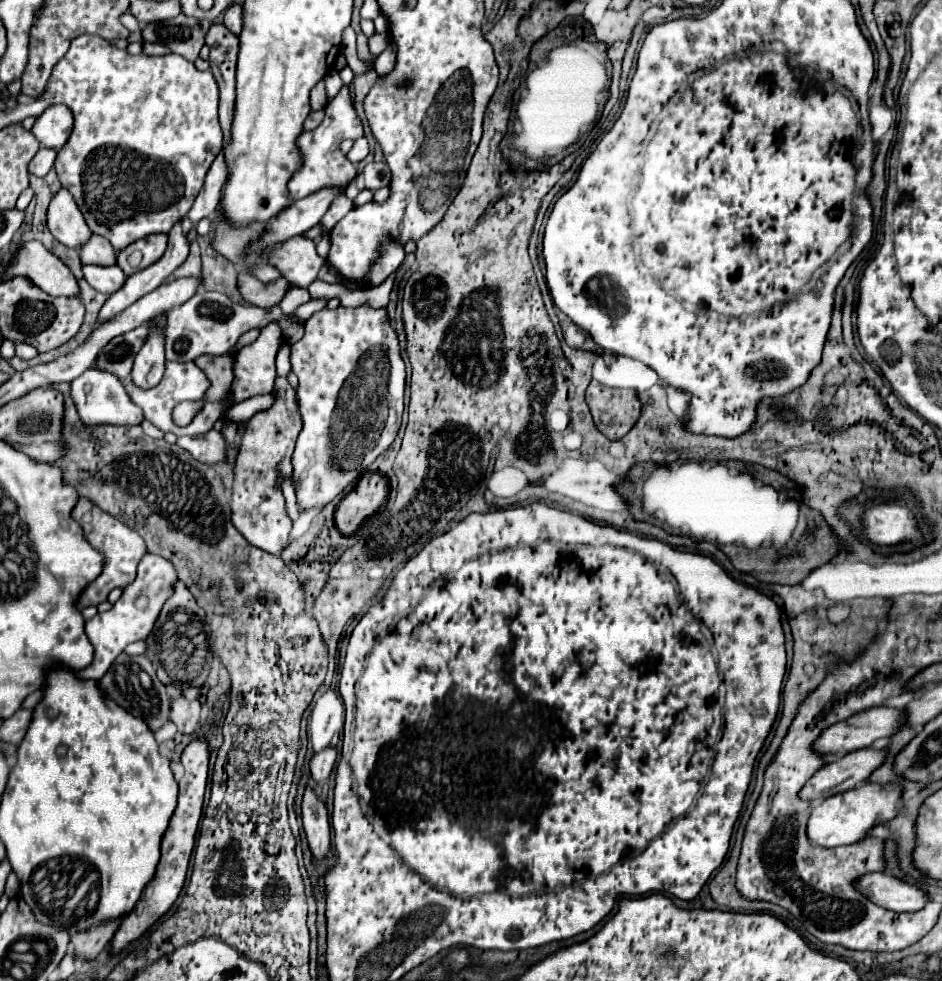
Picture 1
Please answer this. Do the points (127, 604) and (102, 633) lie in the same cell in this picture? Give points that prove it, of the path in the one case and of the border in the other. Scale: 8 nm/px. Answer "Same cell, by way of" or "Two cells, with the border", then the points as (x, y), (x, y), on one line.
Same cell, by way of (127, 620)

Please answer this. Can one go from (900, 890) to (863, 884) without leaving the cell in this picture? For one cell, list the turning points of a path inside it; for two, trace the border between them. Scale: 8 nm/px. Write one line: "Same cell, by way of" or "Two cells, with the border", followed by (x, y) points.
Same cell, by way of (876, 879)

